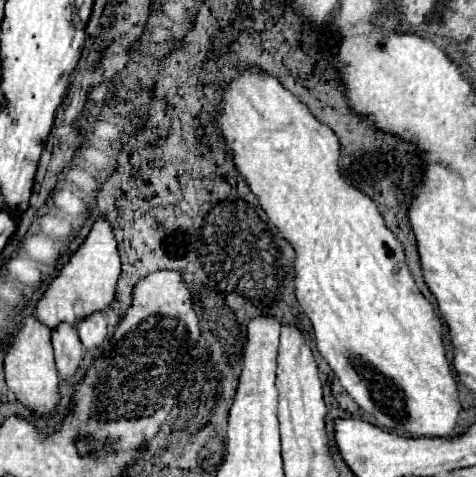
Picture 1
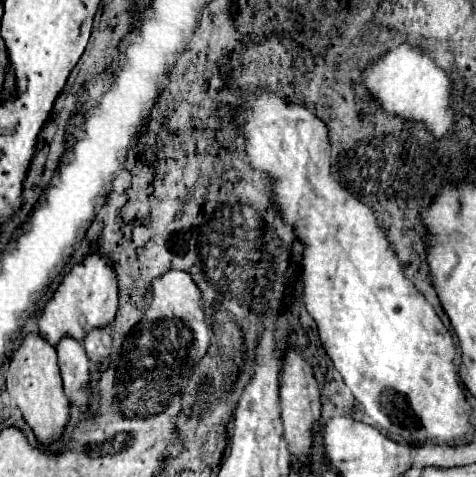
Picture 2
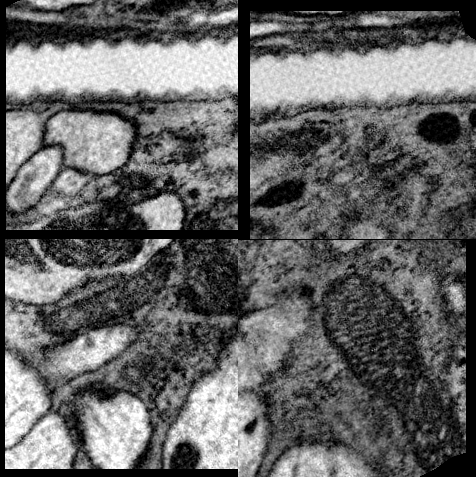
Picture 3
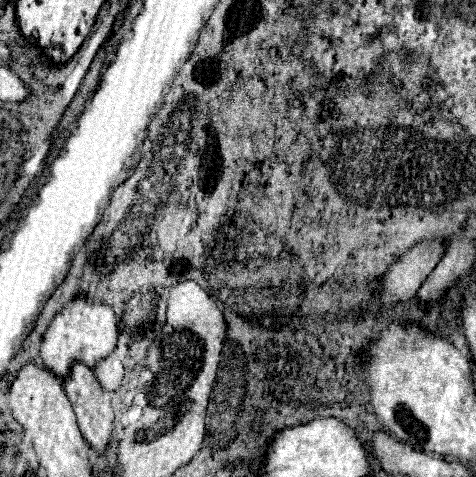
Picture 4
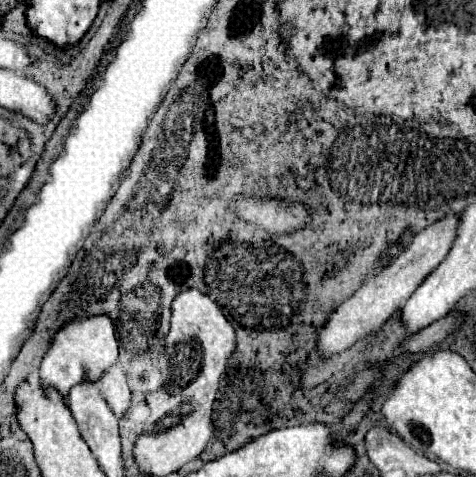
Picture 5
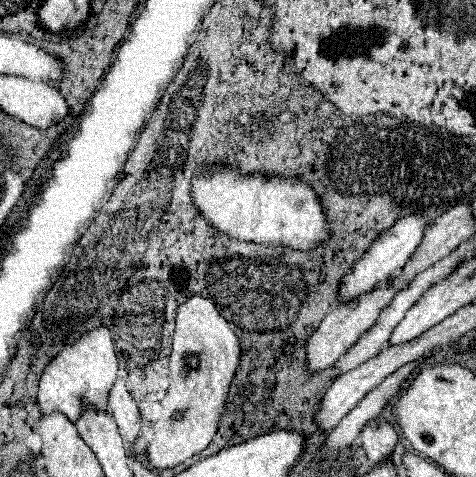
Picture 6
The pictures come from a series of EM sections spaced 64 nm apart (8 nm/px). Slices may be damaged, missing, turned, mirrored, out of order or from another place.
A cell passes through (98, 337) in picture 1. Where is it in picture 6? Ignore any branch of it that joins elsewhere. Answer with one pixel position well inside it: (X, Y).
(123, 407)

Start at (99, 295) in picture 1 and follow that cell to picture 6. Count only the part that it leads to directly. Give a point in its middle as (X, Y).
(79, 379)

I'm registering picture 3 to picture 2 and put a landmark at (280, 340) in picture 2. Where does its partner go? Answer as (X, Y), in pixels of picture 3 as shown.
(180, 320)

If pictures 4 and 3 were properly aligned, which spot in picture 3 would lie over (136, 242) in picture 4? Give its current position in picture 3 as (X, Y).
(185, 145)

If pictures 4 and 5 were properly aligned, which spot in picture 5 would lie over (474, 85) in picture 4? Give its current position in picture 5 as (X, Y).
(474, 85)

